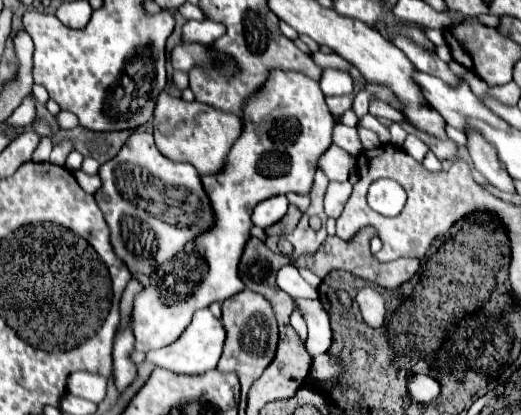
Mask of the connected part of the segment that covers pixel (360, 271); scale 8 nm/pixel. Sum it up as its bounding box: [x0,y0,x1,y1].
[310,227,418,289]

